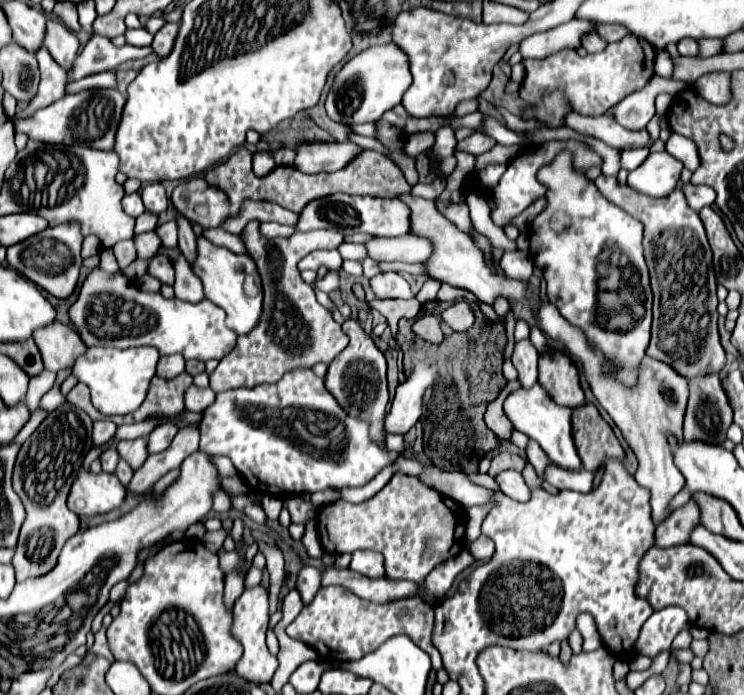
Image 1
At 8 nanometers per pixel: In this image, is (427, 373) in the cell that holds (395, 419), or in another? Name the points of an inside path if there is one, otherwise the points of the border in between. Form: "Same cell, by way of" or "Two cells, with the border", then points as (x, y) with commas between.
Same cell, by way of (406, 396)

